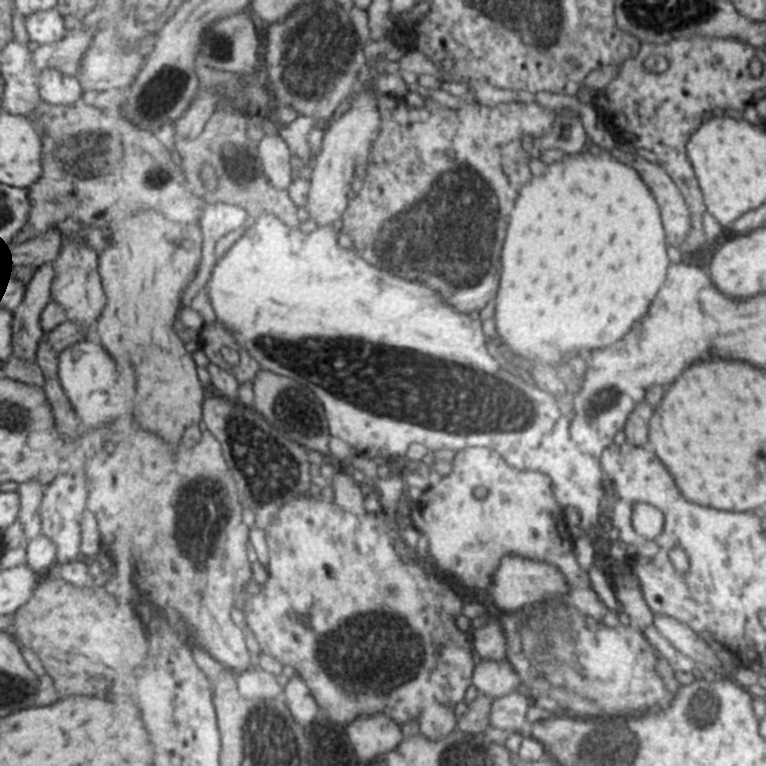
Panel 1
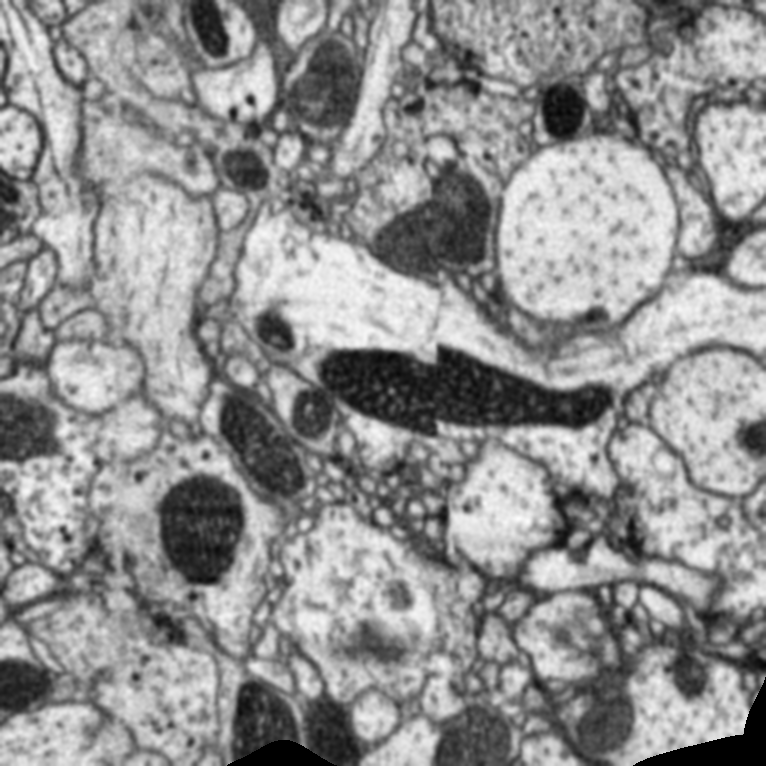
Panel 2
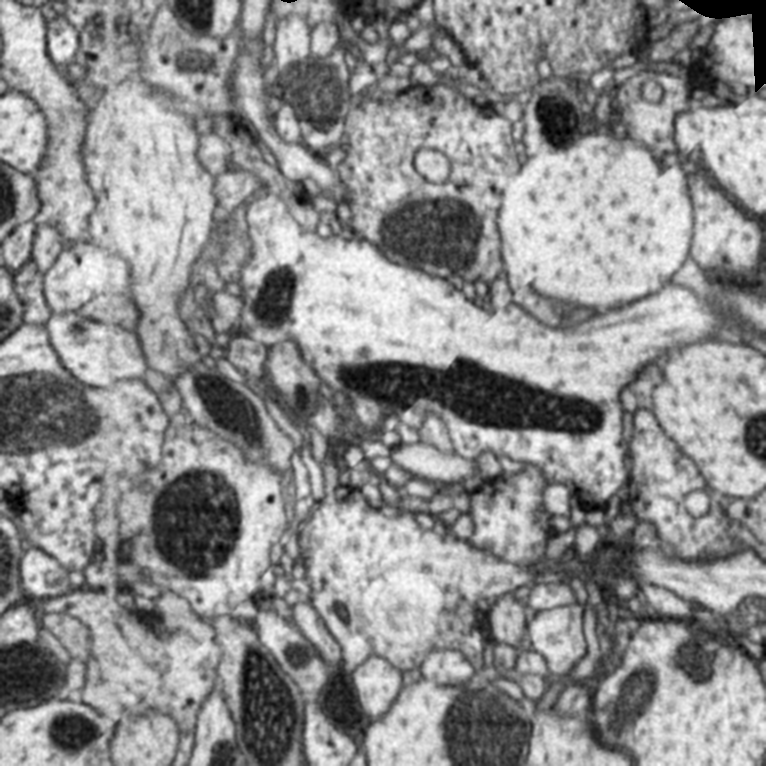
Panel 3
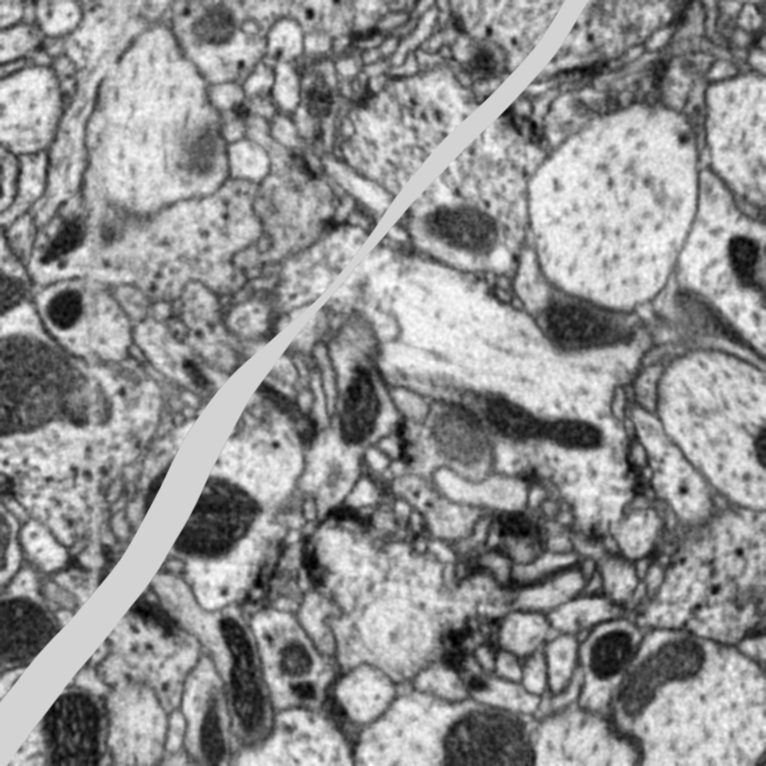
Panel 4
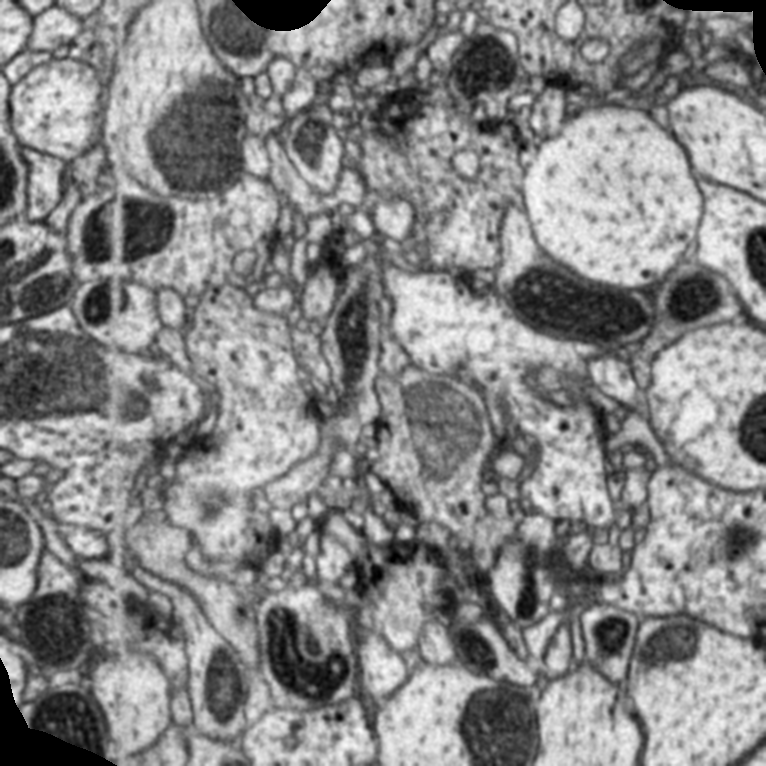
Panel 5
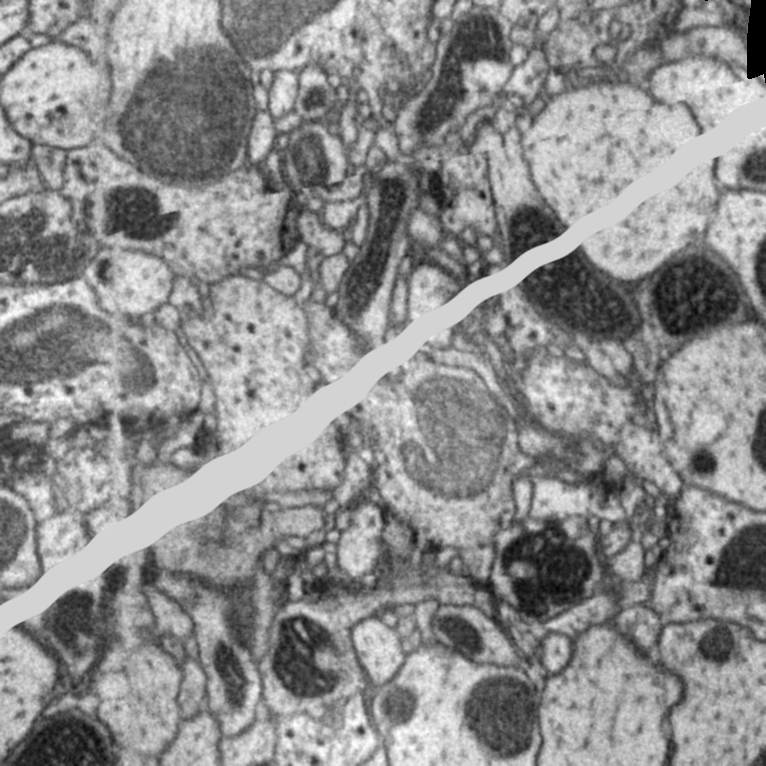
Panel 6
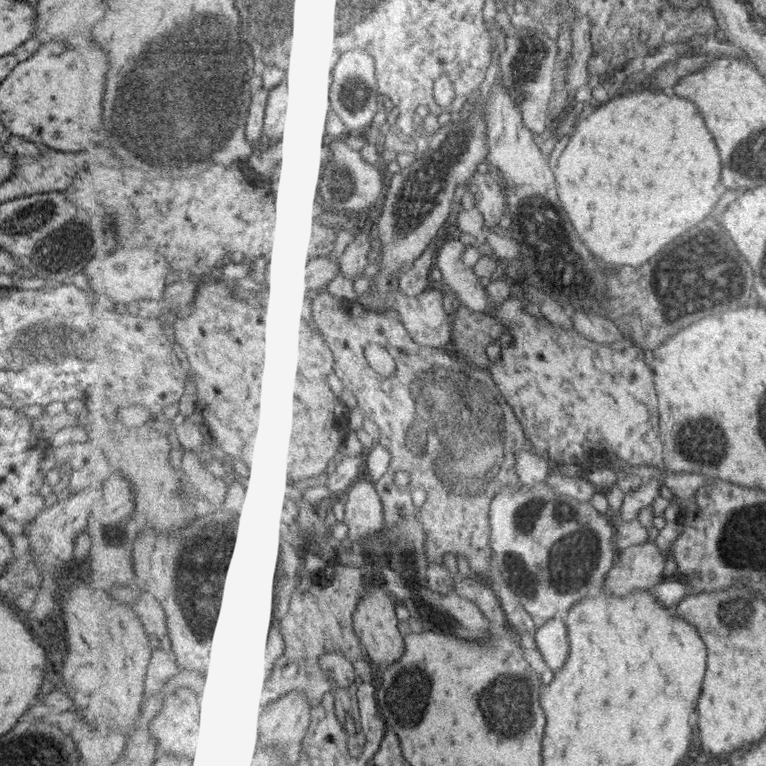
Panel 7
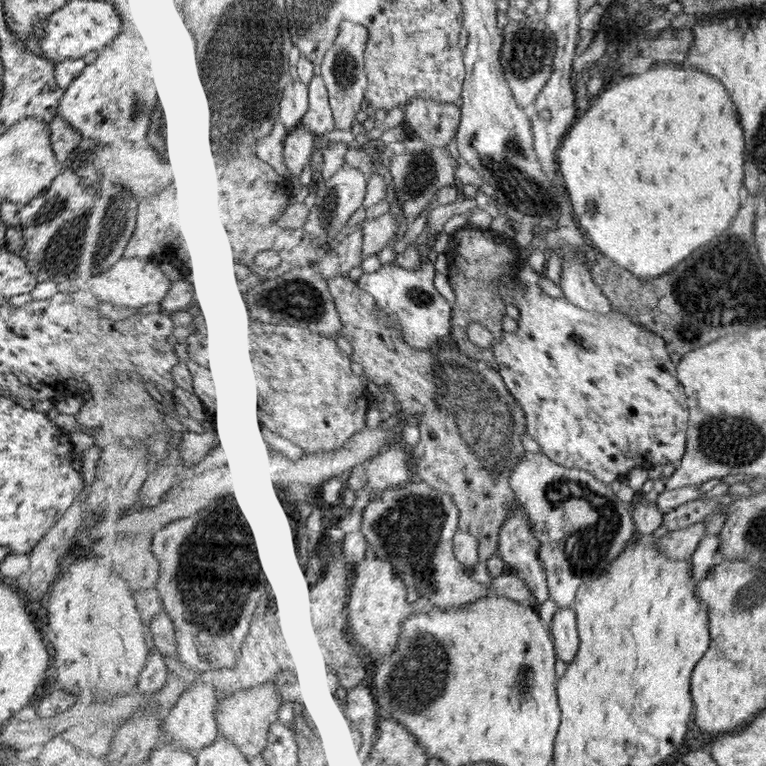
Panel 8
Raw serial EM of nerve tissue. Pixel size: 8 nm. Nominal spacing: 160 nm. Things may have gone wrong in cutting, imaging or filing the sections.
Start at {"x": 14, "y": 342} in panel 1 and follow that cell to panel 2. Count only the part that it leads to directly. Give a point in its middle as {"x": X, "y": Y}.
{"x": 41, "y": 274}

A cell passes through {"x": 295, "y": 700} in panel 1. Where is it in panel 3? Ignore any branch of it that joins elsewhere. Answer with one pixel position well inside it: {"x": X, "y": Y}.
{"x": 313, "y": 626}

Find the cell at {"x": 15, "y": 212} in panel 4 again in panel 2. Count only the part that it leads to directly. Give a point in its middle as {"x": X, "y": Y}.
{"x": 6, "y": 284}

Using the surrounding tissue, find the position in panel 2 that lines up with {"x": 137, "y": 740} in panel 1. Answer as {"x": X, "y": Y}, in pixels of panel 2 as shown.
{"x": 135, "y": 738}

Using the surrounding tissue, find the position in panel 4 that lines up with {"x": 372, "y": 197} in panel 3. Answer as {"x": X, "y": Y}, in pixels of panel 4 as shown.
{"x": 378, "y": 185}

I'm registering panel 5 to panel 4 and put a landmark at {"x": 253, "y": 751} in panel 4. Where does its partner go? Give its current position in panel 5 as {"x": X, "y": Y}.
{"x": 267, "y": 751}

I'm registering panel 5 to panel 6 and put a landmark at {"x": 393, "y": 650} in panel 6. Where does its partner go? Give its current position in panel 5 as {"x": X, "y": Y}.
{"x": 391, "y": 647}

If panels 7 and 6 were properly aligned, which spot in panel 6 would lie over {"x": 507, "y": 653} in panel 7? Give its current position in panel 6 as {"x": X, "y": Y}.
{"x": 505, "y": 654}

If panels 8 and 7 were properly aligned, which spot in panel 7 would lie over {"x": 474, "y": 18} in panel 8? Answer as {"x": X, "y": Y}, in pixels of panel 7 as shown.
{"x": 494, "y": 26}

